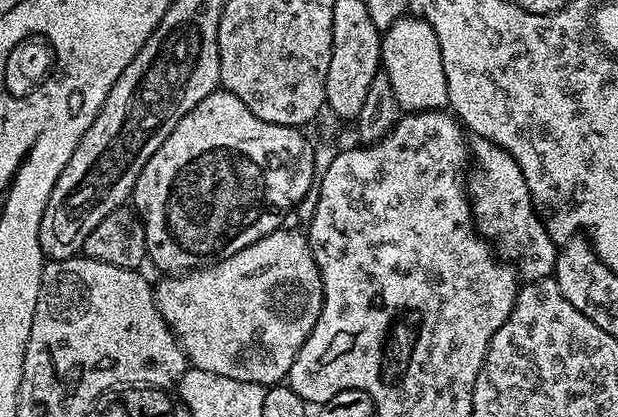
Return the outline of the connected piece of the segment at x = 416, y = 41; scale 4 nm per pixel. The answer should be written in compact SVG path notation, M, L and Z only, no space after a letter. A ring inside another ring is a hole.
M405 17L394 21L394 25L383 32L380 62L401 112L438 111L449 106L446 69L442 69L442 49L438 49L438 37L434 37L434 29L430 29L426 20Z

